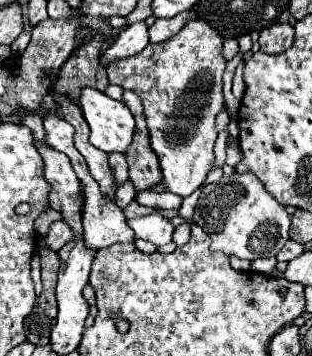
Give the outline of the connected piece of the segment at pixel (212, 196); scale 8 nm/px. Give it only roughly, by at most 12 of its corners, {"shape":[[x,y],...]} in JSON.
{"shape":[[254,174],[206,184],[210,250],[276,256],[290,216]]}

